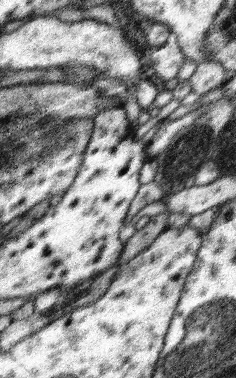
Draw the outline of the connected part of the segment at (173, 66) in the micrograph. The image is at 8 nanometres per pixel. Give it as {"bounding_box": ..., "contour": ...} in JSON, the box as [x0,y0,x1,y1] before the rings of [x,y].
{"bounding_box":[150,33,185,81],"contour":[[[170,33],[166,42],[159,47],[153,47],[150,52],[151,68],[154,68],[155,76],[164,81],[170,80],[178,74],[184,62],[185,56],[174,34]]]}

